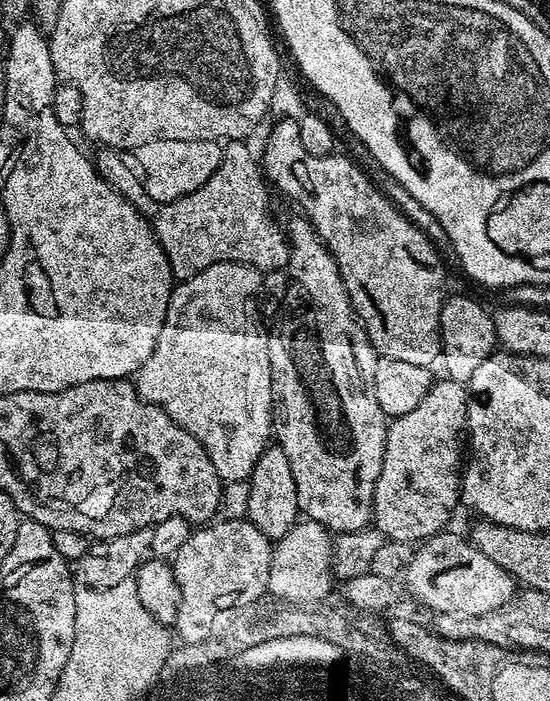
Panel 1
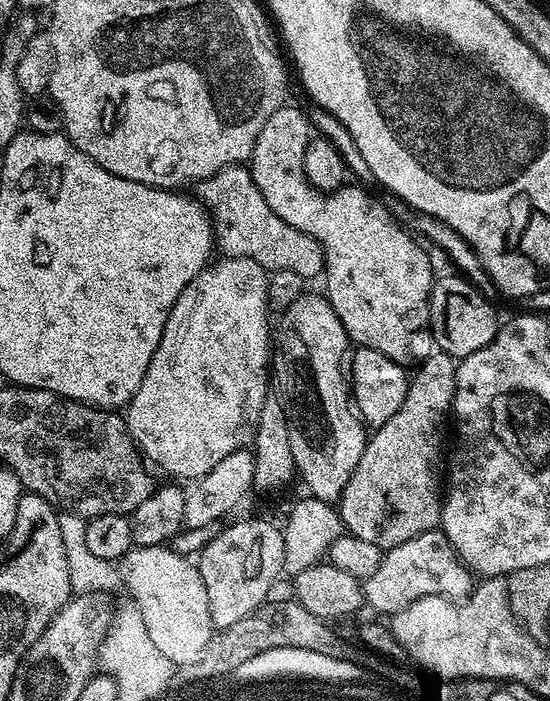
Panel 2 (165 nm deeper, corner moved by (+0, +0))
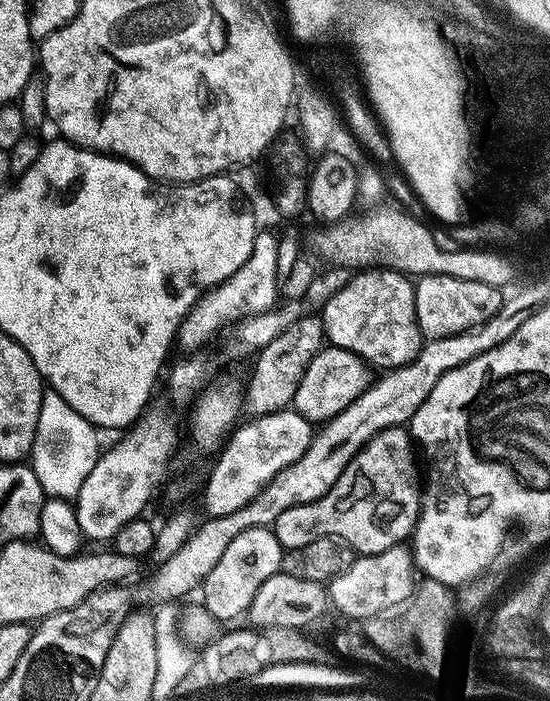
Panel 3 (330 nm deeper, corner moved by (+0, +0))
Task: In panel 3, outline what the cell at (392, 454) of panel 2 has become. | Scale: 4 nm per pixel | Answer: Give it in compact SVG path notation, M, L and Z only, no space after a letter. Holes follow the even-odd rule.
M407 427L385 428L355 455L342 470L341 476L326 495L312 504L290 506L278 514L272 525L275 537L285 551L301 549L320 537L333 537L345 543L357 555L373 556L383 550L397 547L411 537L420 516L422 476L416 473L416 456L412 453L414 441Z

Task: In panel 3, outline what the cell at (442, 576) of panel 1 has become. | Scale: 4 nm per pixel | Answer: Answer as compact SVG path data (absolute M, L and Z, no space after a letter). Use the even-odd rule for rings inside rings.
M397 546L373 556L357 555L348 569L327 585L328 599L331 607L337 608L342 615L363 622L374 614L384 612L388 606L410 598L417 584L418 569L411 551L407 547ZM360 584L368 584L368 588L363 588Z

